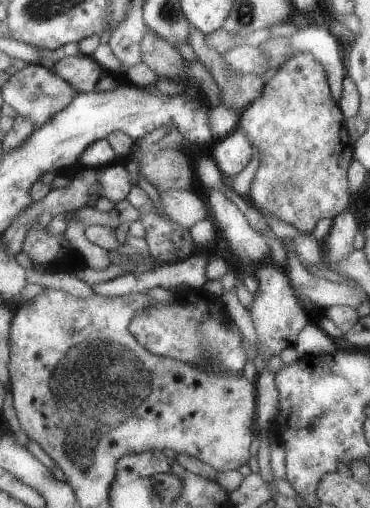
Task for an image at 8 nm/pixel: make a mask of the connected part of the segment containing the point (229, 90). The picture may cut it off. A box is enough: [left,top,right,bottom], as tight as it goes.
[188,27,266,109]

